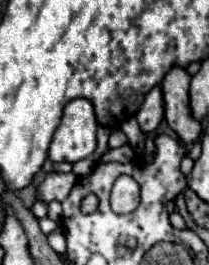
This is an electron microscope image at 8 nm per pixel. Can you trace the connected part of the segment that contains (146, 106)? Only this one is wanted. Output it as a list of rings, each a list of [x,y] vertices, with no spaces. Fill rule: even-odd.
[[[156,85],[154,89],[150,89],[150,93],[146,95],[140,111],[136,113],[138,125],[144,133],[152,133],[156,131],[156,127],[160,125],[160,121],[164,119],[164,105],[162,105],[162,87]]]

